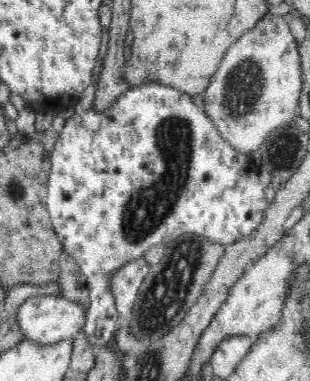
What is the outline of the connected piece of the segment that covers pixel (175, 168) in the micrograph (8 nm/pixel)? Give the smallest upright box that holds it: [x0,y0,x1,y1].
[47,83,268,349]

